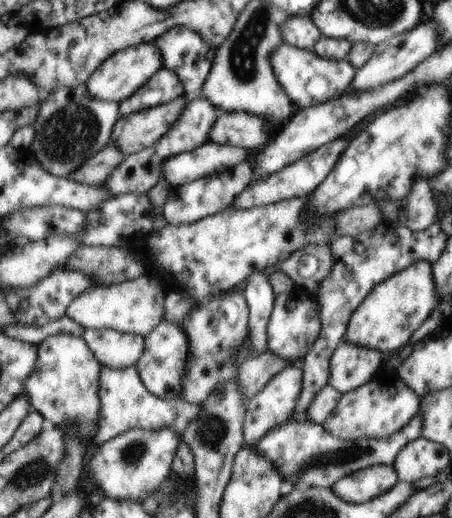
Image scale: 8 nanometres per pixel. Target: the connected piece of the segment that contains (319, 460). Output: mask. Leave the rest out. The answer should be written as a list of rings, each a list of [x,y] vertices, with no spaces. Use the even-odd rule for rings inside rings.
[[[415,413],[414,417],[407,425],[403,425],[399,432],[391,433],[390,437],[363,437],[355,440],[343,440],[341,438],[334,437],[329,431],[325,429],[321,424],[312,423],[306,421],[293,421],[292,418],[275,425],[273,429],[269,429],[257,444],[249,445],[249,447],[255,447],[257,453],[261,453],[267,461],[273,463],[275,471],[279,473],[279,477],[282,480],[291,484],[292,486],[301,483],[301,485],[318,486],[323,488],[331,488],[331,485],[335,484],[342,476],[345,477],[355,471],[360,471],[367,467],[384,464],[393,465],[398,454],[410,444],[411,441],[418,439],[421,435],[421,413]]]

